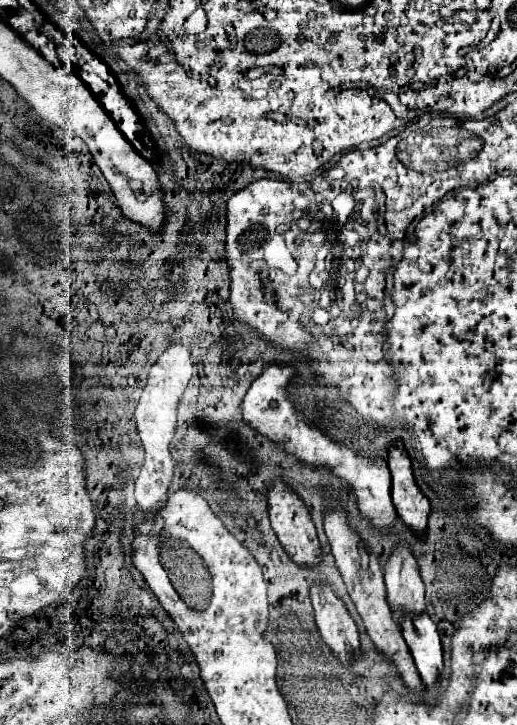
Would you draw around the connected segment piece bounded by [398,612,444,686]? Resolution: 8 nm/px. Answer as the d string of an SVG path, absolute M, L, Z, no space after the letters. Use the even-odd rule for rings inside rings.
M426 612L422 616L400 616L398 618L404 640L414 656L416 668L424 684L432 686L442 672L442 646L436 624Z

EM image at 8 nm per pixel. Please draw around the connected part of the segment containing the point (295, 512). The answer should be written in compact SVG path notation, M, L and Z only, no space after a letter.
M276 480L268 490L268 512L270 512L272 528L274 528L280 544L284 546L284 550L290 554L290 558L296 560L298 564L308 564L308 566L318 564L320 562L320 556L318 556L320 544L318 544L314 522L304 506L304 502L300 500L300 496L296 496L282 480Z

